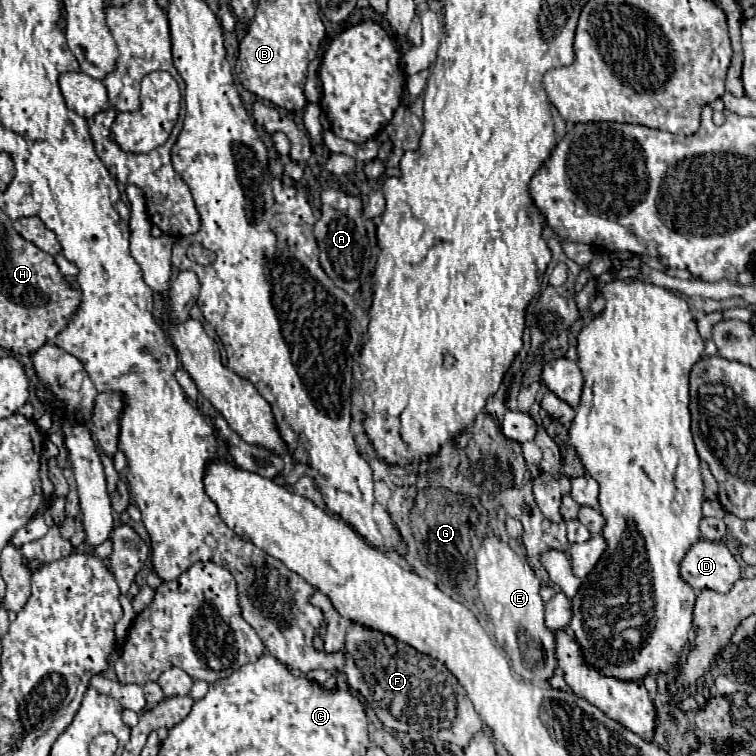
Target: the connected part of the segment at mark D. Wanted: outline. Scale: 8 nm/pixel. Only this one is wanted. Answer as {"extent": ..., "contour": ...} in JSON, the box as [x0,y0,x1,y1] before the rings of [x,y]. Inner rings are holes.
{"extent":[680,542,740,594],"contour":[[[696,542],[680,564],[680,576],[694,590],[710,588],[726,594],[740,578],[740,566],[722,542]]]}

